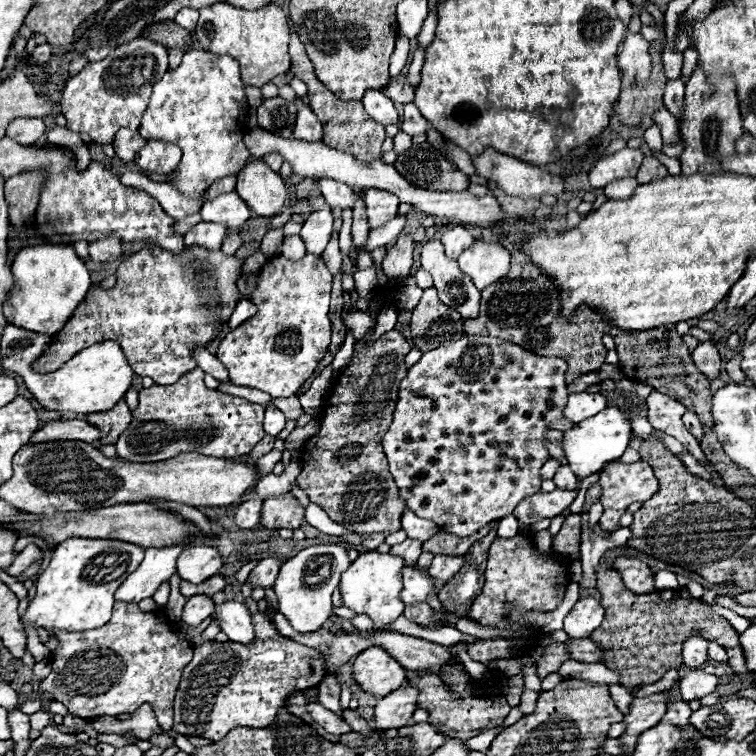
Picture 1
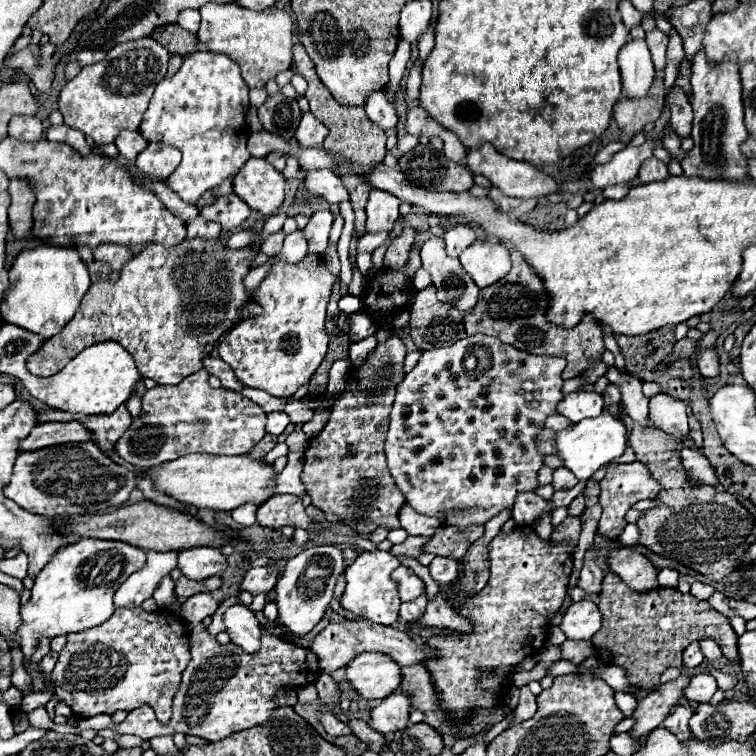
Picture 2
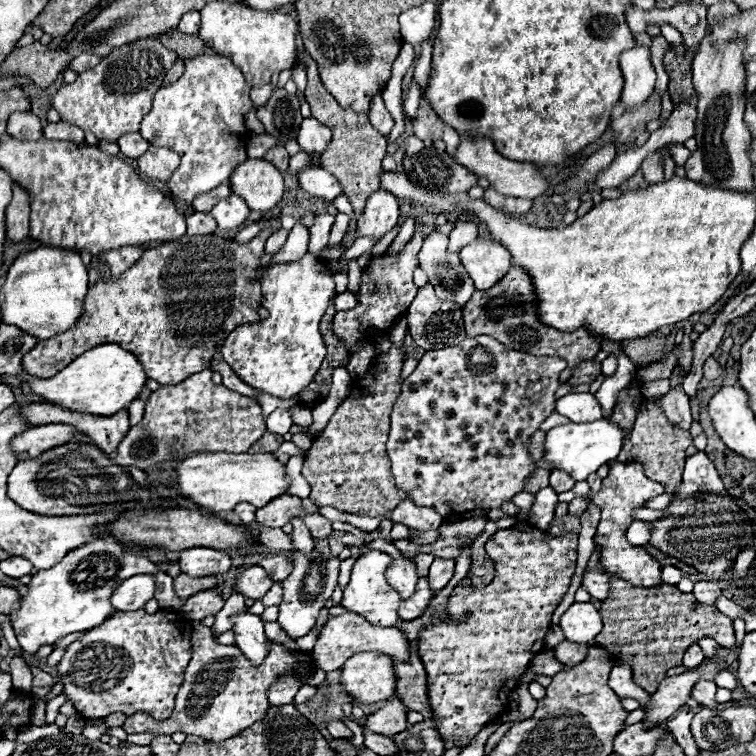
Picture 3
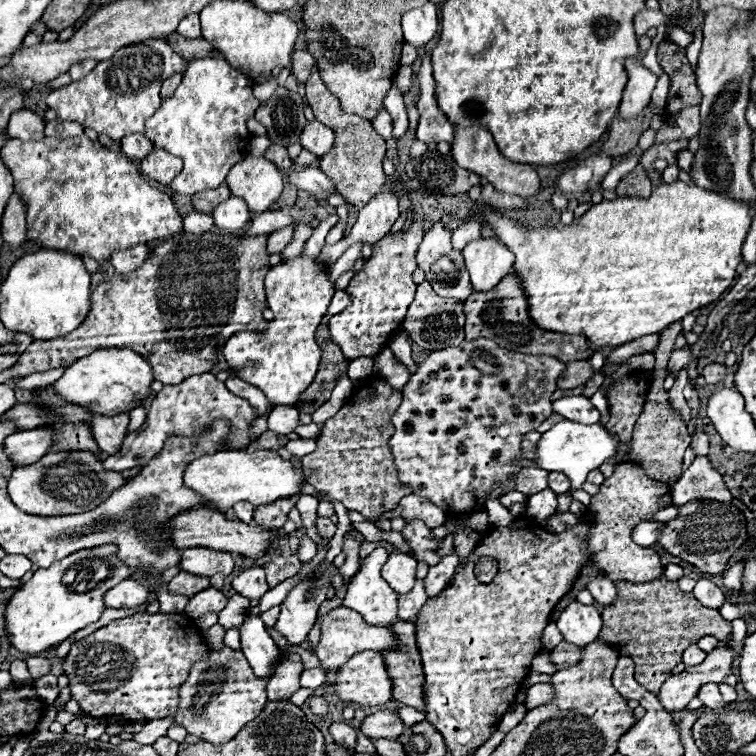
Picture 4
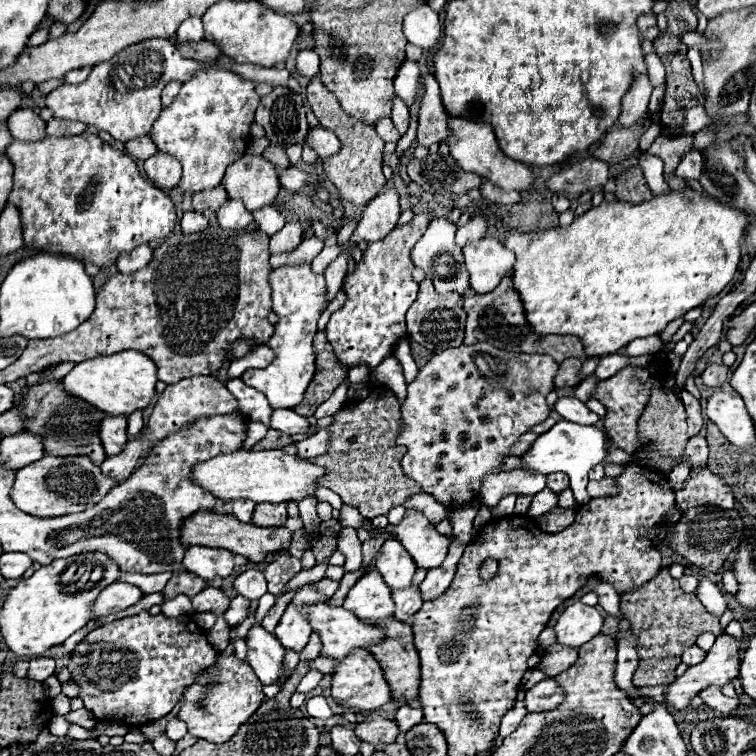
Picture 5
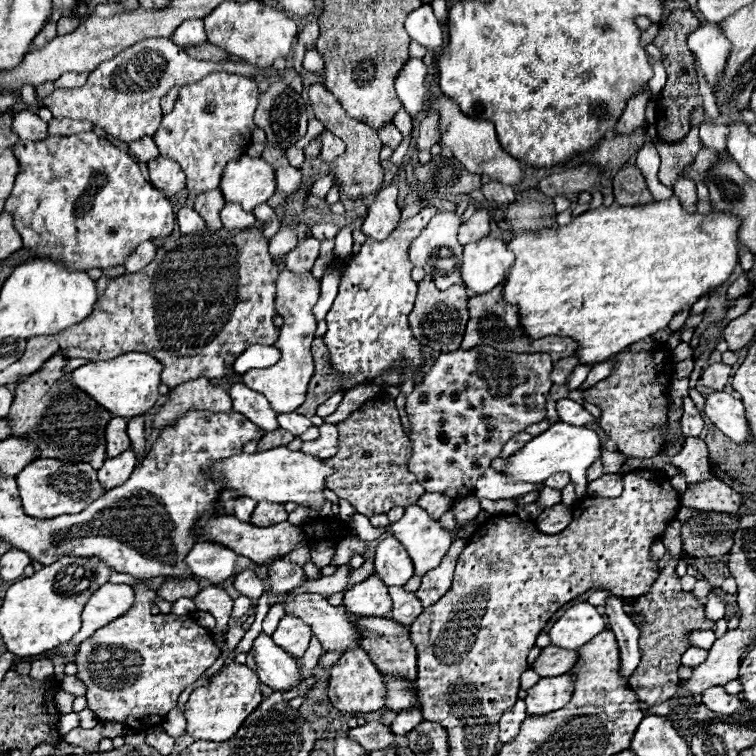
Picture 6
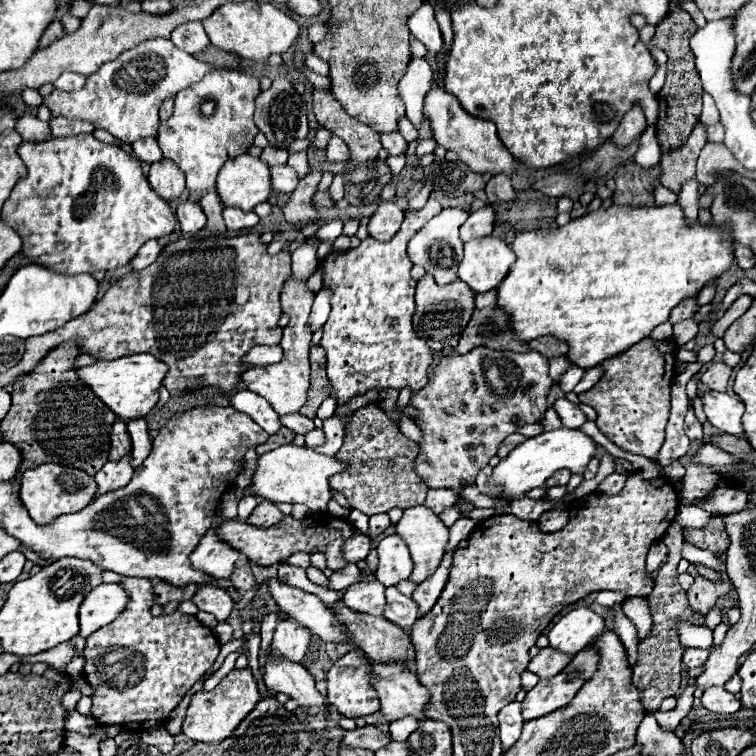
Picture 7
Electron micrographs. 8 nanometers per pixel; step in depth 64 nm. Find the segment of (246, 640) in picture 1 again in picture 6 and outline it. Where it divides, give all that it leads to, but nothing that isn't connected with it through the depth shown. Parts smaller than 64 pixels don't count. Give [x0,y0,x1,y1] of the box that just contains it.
[252,634,304,692]

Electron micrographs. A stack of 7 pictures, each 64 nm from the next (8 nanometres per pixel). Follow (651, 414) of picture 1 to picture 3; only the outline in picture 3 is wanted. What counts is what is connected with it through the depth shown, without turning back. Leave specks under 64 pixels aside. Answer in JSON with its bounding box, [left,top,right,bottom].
[658,388,694,430]

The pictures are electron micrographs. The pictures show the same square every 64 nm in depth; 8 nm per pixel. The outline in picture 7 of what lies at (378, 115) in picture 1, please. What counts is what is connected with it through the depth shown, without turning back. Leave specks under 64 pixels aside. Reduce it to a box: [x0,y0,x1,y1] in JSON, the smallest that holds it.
[380,132,408,156]

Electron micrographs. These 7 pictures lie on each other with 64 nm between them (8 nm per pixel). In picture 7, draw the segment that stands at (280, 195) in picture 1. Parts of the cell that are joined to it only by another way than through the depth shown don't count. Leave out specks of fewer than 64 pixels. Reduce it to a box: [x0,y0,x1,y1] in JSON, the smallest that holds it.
[216,154,272,212]

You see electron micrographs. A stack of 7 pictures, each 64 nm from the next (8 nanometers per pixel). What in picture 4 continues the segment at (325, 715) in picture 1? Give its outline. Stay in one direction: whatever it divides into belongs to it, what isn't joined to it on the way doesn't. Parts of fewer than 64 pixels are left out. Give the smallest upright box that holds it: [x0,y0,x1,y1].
[330,722,356,752]

